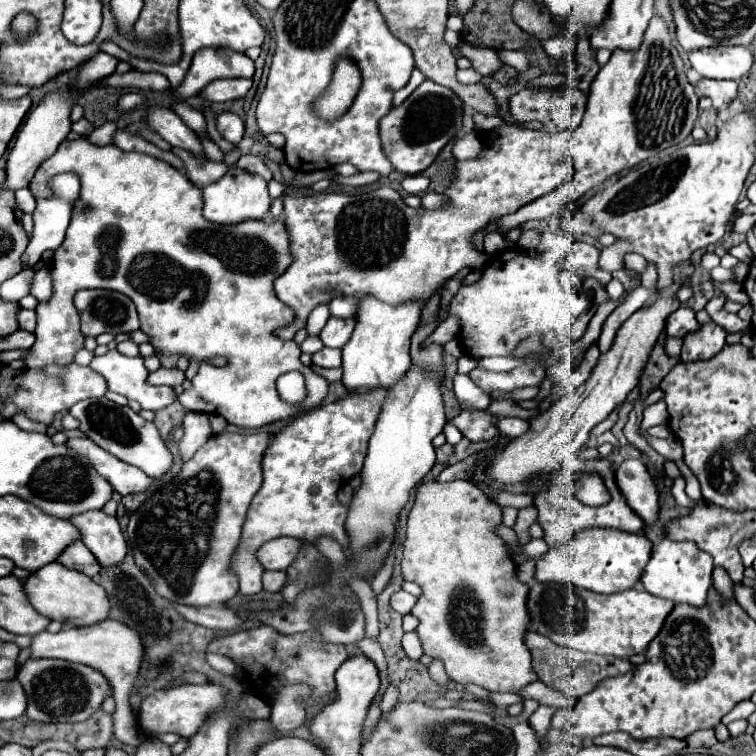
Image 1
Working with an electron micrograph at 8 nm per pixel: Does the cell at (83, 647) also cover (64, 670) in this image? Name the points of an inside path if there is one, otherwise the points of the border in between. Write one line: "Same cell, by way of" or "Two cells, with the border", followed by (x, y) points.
Two cells, with the border (31, 658), (63, 659), (64, 661), (83, 663), (84, 665), (94, 667), (94, 669), (97, 669), (108, 678), (113, 689), (112, 696)

